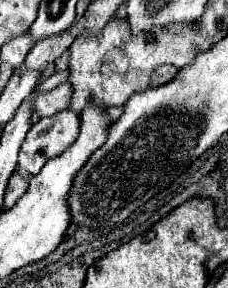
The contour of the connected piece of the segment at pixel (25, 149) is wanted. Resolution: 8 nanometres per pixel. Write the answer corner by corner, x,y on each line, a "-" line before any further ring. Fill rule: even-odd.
63,110
49,118
41,118
29,130
19,150
17,168
29,176
37,174
49,158
59,156
79,136
79,114

